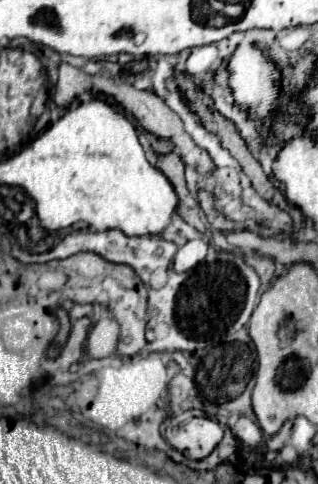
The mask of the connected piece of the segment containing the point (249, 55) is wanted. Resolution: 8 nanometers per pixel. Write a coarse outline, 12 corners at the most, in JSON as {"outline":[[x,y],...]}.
{"outline":[[257,45],[231,55],[235,101],[263,123],[277,109],[281,71]]}

